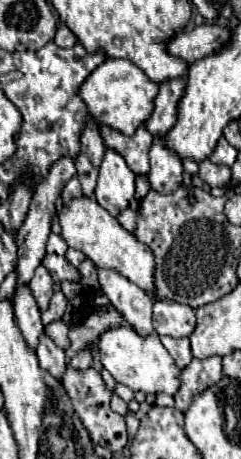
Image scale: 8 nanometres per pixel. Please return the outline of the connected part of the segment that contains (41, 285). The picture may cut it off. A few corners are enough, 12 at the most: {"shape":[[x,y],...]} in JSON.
{"shape":[[45,265],[35,269],[29,281],[41,311],[53,295],[53,283]]}

